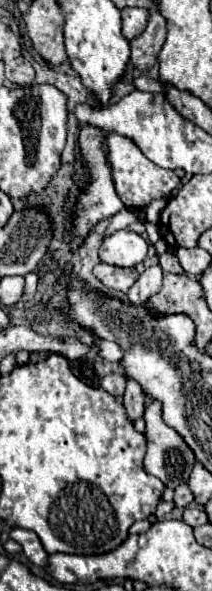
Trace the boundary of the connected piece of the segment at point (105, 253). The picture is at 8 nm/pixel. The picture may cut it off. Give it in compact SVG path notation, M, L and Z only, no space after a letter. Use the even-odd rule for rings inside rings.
M117 230L111 236L105 236L99 248L99 258L101 262L113 264L113 266L123 266L131 268L143 262L147 256L149 244L131 230Z

